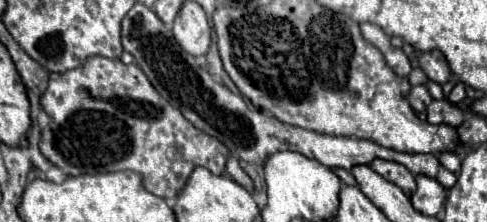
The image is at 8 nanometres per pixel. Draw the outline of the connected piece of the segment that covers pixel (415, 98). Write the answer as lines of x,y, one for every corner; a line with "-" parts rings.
421,84
421,86
413,86
411,88
411,92
409,92
409,102
411,102
411,108
415,110
415,112
423,112
429,104
431,104
431,94
429,94
429,90

